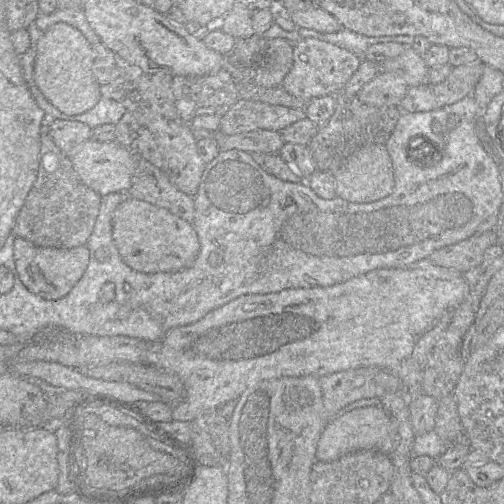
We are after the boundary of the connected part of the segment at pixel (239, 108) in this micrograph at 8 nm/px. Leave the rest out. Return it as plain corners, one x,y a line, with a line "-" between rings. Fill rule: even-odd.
239,99
221,116
219,131
227,135
261,129
280,132
306,117
304,109

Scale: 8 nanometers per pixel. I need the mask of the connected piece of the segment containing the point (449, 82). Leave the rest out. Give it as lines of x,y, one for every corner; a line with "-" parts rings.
478,60
452,67
449,76
441,83
409,87
399,108
407,112
427,112
454,104
472,94
483,68
484,64

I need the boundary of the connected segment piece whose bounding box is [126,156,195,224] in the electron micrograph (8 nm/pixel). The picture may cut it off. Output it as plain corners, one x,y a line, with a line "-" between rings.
137,157
136,169
126,195
166,208
187,222
193,222
194,197
179,190
162,169
142,157

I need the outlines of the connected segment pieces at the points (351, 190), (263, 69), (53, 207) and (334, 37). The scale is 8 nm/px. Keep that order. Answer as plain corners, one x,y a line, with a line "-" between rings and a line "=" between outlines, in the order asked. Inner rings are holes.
371,144
354,152
335,174
336,194
352,203
370,203
389,196
395,186
391,157
384,144
=
267,39
264,62
257,69
225,67
236,82
251,82
262,87
281,86
294,62
293,44
285,39
=
46,114
42,120
37,177
17,215
12,234
38,247
71,249
86,246
99,213
101,196
80,180
70,158
54,144
49,134
54,120
=
297,28
297,30
301,38
316,38
329,42
359,55
362,59
366,50
371,45
386,42
395,42
403,44
405,46
411,46
415,38
414,36
410,35
370,37
347,30
345,28
342,28
341,30
334,33
326,34
307,28

